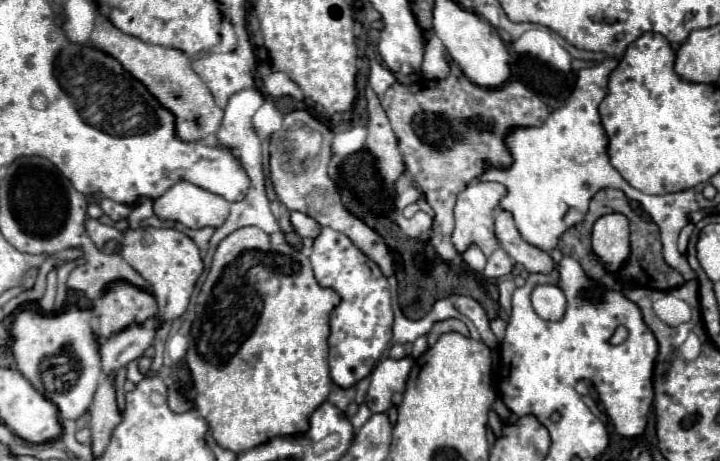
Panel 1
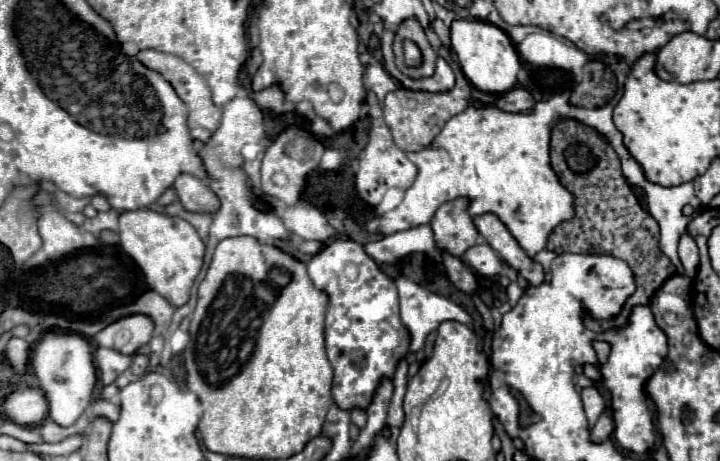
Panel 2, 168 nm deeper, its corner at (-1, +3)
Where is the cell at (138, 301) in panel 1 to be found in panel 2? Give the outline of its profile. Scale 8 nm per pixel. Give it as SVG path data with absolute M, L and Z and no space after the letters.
M132 315L126 319L120 319L106 329L102 329L94 341L100 347L116 349L124 355L134 355L142 345L146 345L152 337L152 321L146 315Z

